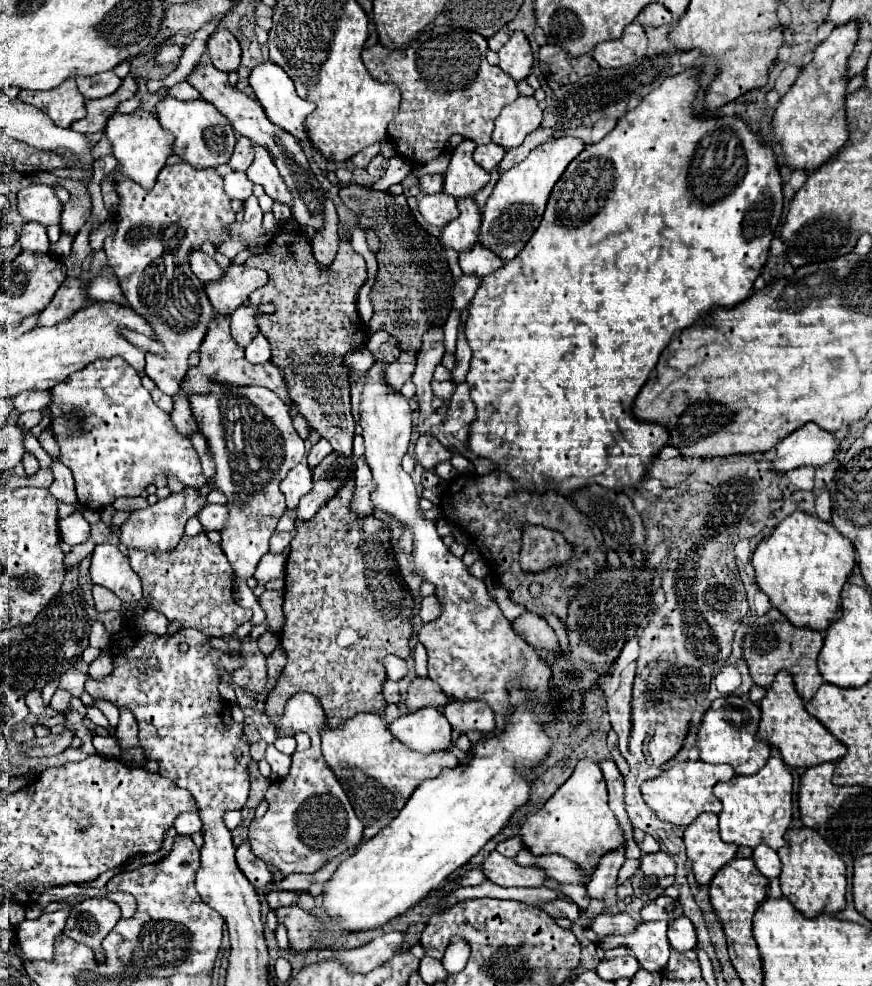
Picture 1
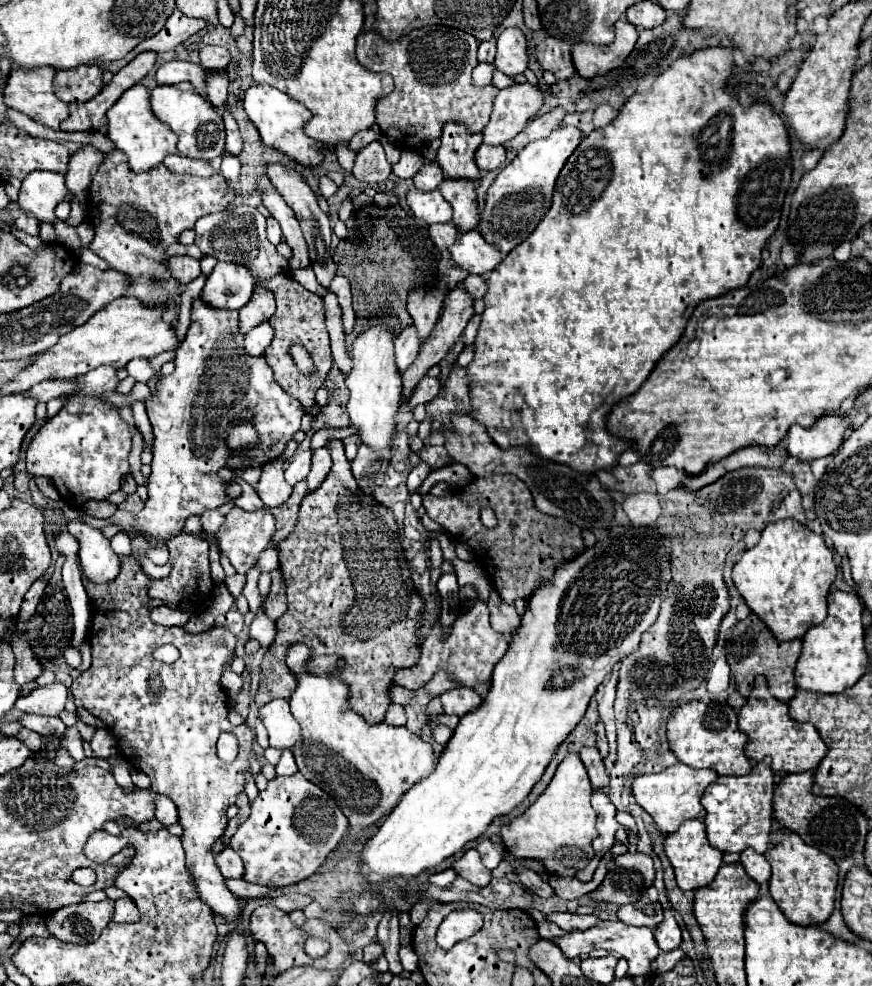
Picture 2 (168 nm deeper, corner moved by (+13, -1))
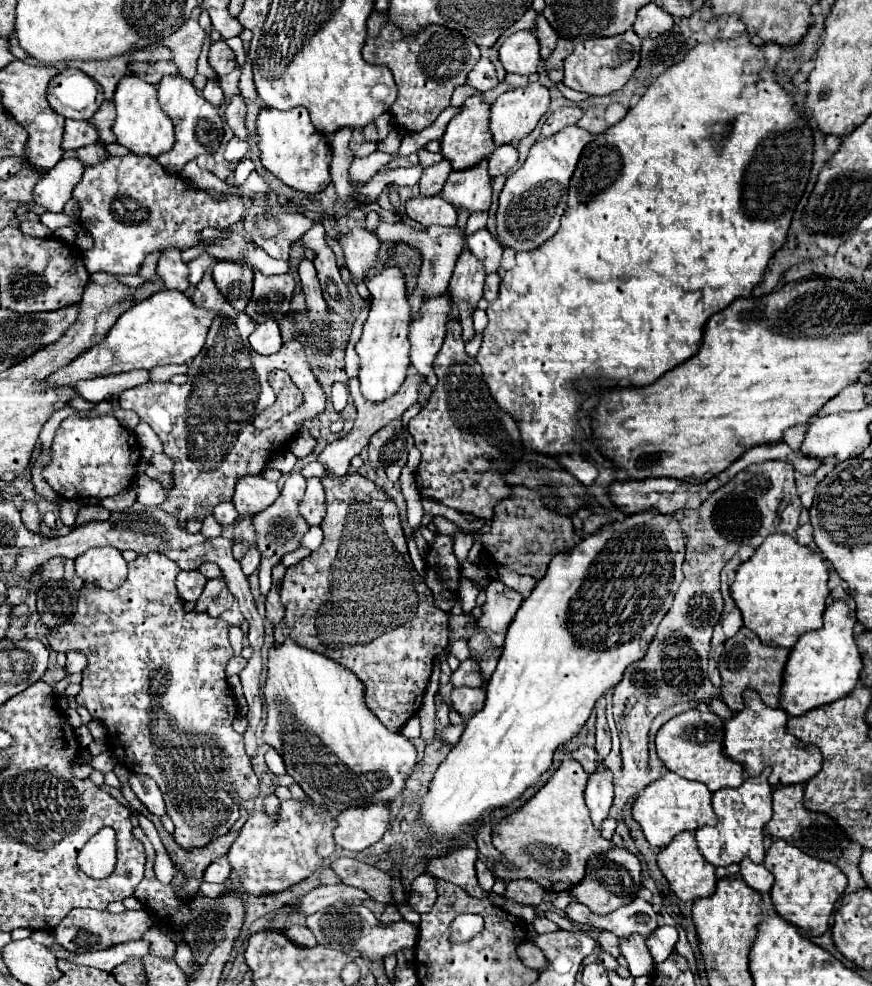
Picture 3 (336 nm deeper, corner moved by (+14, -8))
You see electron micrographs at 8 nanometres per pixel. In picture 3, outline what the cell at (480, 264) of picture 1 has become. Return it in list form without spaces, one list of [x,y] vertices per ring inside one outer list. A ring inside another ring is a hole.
[[[481,228],[473,234],[469,234],[467,236],[467,248],[485,264],[487,274],[499,270],[503,246],[499,244],[499,240],[487,228]]]

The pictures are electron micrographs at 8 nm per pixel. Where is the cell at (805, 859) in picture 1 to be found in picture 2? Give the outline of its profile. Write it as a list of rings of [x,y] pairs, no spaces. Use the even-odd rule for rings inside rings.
[[[778,829],[770,835],[772,849],[764,853],[772,865],[770,895],[782,913],[796,925],[820,925],[834,911],[834,895],[838,885],[838,865],[832,857],[806,845],[798,833],[790,829]]]

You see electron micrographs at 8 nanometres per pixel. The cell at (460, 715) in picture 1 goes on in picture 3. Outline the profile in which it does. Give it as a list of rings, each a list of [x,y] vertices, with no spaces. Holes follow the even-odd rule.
[[[455,688],[451,692],[451,706],[463,716],[463,718],[471,718],[473,714],[477,714],[485,704],[485,690],[483,688]]]

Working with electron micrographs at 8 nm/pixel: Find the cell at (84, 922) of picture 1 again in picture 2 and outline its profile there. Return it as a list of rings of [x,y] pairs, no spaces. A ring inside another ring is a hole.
[[[104,899],[98,903],[76,903],[54,911],[46,919],[48,931],[66,943],[92,943],[100,937],[100,931],[110,923],[114,913],[114,901]]]

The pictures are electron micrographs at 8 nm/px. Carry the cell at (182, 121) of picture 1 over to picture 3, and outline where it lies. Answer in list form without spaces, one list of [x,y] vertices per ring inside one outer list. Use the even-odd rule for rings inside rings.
[[[165,76],[165,80],[159,82],[159,102],[175,124],[173,148],[157,158],[167,172],[179,174],[189,160],[195,160],[201,154],[215,154],[219,150],[223,140],[221,116],[217,114],[217,108],[201,96],[191,80],[185,80],[183,76]]]

